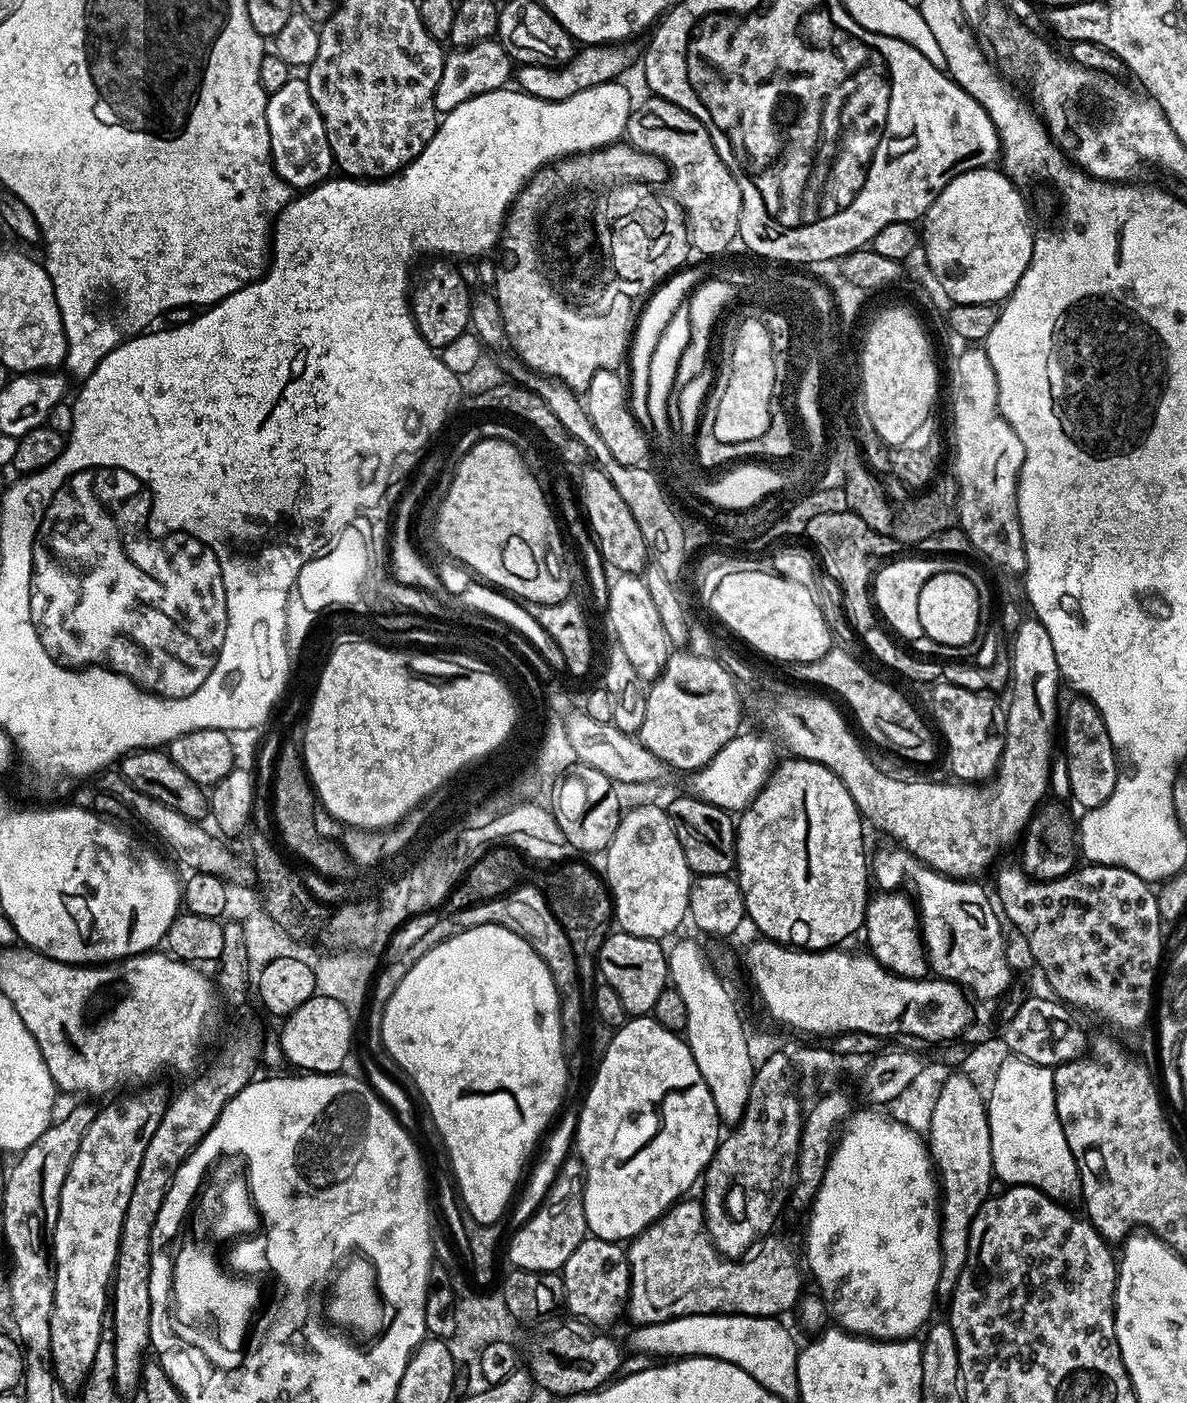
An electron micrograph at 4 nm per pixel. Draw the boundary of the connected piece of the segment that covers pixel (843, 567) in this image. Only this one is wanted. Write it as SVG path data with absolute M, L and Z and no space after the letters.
M815 516L812 528L806 528L803 535L807 543L816 547L820 567L838 584L843 596L845 618L856 633L860 628L877 627L878 613L872 602L872 578L882 565L895 557L892 548L896 544L888 544L888 540L880 540L876 532L868 532L856 516Z

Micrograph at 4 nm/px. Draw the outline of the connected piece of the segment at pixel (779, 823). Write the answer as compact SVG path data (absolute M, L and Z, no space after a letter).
M799 758L781 759L773 767L772 775L764 784L764 789L750 802L750 806L739 813L736 824L736 881L744 891L744 910L747 919L758 926L760 936L767 940L777 940L779 944L786 944L801 950L823 950L843 945L847 936L859 933L864 926L864 915L868 909L870 891L870 856L864 853L864 828L866 821L860 815L854 798L850 798L850 790L842 786L842 782L826 766L818 762L801 760Z

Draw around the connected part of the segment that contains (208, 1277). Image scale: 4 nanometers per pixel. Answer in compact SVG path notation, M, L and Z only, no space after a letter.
M192 1244L175 1253L170 1315L179 1335L187 1343L200 1348L217 1368L237 1368L246 1348L249 1332L244 1326L256 1299L256 1290L250 1284L222 1276L215 1265L215 1256L213 1249L203 1248L200 1244Z

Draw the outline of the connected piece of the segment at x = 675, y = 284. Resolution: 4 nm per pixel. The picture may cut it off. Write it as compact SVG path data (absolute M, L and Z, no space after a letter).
M685 266L681 268L679 272L672 273L672 275L664 281L668 288L665 288L662 284L659 285L663 288L664 292L656 288L655 291L651 293L652 297L645 302L644 309L642 309L641 312L639 309L638 315L635 317L632 338L626 353L626 365L628 364L626 379L628 382L628 394L632 401L632 413L638 422L644 421L647 423L649 420L646 402L647 391L649 389L650 358L653 357L654 350L657 348L658 343L656 336L661 337L662 332L660 328L664 330L667 322L673 317L674 312L685 304L680 300L680 296L683 296L683 298L687 300L692 284L694 282L700 282L702 278L702 268L700 266L692 267L693 266Z

